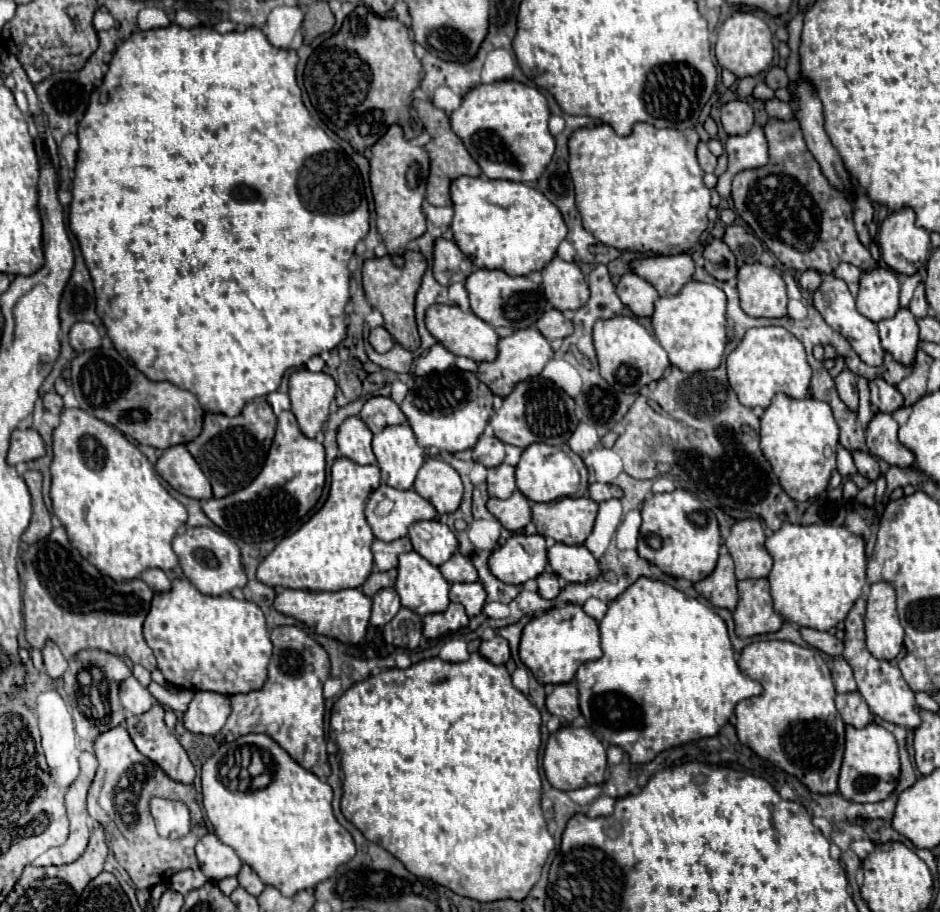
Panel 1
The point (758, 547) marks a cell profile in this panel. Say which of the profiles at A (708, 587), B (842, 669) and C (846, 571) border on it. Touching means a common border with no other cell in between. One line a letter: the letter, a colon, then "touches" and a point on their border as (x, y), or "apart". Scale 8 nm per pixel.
A: touches (732, 559)
B: apart
C: touches (769, 555)

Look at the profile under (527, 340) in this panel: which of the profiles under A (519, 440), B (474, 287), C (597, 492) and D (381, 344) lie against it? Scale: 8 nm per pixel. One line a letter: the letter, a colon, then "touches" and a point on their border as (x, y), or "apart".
A: touches (519, 381)
B: touches (519, 328)
C: apart
D: apart

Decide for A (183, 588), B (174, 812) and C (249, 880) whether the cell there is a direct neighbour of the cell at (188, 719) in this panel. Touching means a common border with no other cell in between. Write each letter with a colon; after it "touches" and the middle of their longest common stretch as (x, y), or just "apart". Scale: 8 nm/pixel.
A: touches (212, 691)
B: apart
C: apart

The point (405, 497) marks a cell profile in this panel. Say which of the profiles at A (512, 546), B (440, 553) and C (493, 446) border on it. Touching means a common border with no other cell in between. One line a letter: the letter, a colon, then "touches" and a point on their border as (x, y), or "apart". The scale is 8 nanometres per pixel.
A: apart
B: touches (422, 520)
C: apart

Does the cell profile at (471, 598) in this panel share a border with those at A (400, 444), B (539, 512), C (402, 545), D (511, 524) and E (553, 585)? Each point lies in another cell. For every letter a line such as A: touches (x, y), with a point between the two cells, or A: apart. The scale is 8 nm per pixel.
A: apart
B: apart
C: apart
D: apart
E: apart

